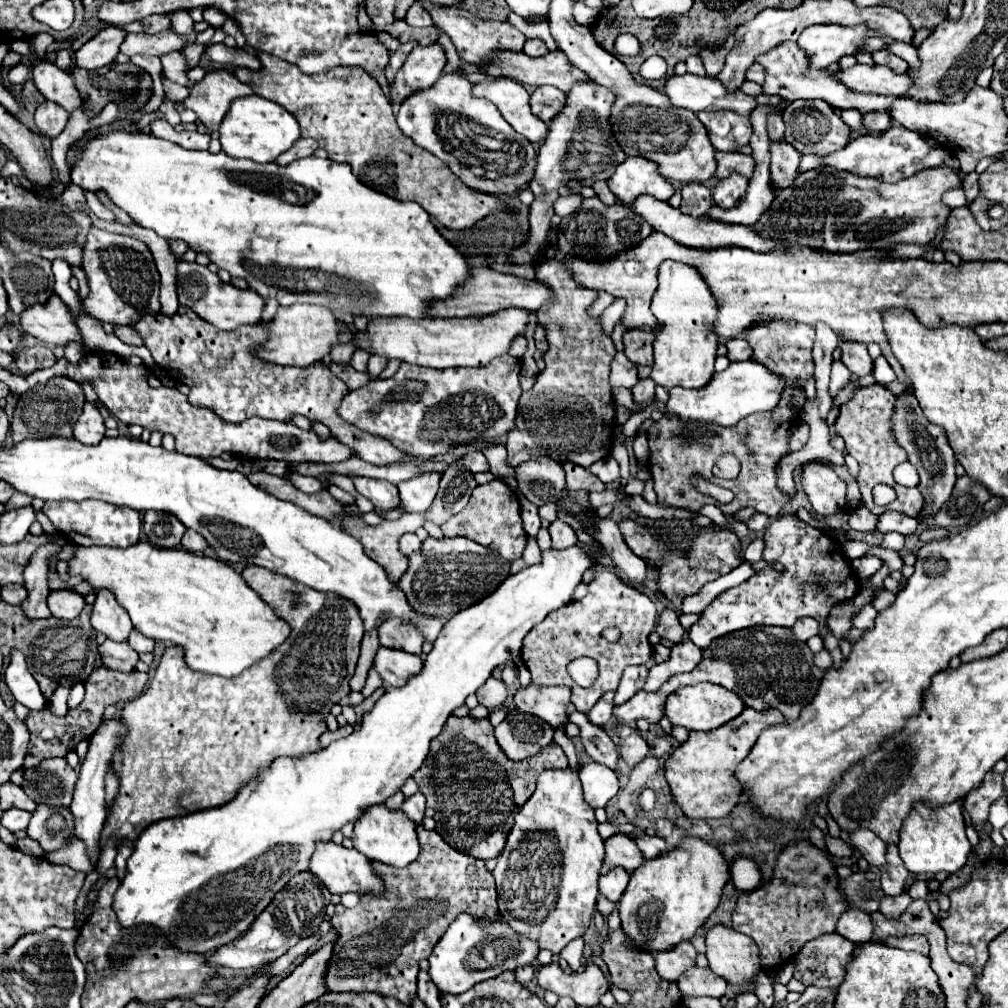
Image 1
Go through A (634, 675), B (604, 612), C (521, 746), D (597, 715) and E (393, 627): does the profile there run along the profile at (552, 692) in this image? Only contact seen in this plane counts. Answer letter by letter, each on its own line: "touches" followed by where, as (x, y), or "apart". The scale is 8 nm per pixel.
A: apart
B: touches (556, 685)
C: touches (537, 717)
D: apart
E: apart

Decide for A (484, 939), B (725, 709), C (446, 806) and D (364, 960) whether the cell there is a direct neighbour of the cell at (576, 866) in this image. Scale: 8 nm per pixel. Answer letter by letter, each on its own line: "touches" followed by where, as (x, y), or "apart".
A: touches (519, 934)
B: apart
C: touches (526, 801)
D: touches (496, 894)

